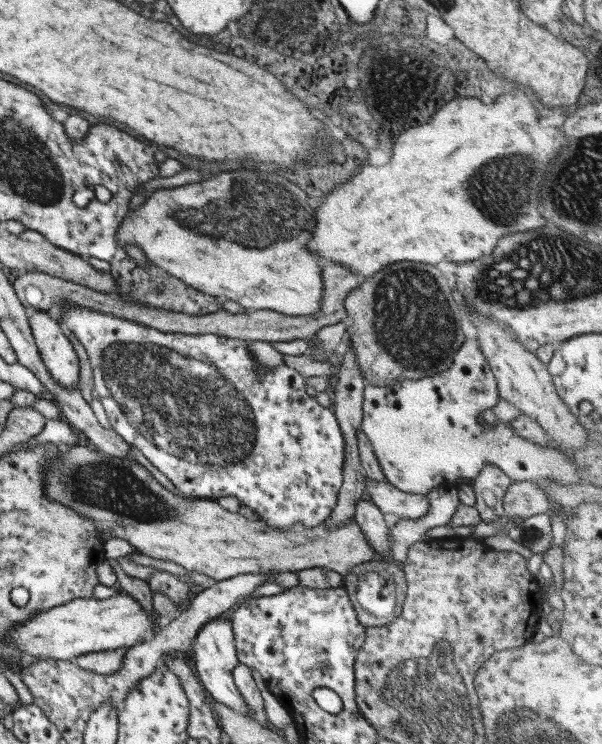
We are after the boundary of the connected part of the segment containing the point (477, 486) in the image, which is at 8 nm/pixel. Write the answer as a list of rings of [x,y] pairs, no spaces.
[[[486,463],[474,479],[475,507],[483,522],[501,519],[504,509],[502,498],[512,484],[511,478],[499,467]]]

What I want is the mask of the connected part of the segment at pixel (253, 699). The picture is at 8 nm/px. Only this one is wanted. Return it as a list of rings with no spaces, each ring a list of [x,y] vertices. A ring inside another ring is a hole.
[[[238,663],[232,675],[235,685],[249,708],[249,716],[261,725],[267,726],[268,717],[265,711],[265,702],[256,681],[254,681],[253,672],[246,665]]]

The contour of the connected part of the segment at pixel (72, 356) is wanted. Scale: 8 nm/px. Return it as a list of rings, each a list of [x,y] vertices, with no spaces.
[[[36,312],[28,322],[33,332],[41,359],[52,378],[64,388],[77,388],[80,376],[79,358],[69,337],[64,335],[60,325],[46,312]]]

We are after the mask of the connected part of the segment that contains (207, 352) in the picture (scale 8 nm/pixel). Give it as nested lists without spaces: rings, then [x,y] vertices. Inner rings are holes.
[[[65,304],[61,315],[64,315],[68,328],[78,337],[89,356],[93,370],[94,390],[98,392],[99,400],[105,408],[113,431],[122,436],[128,444],[141,450],[150,464],[160,470],[178,492],[196,496],[197,499],[236,496],[240,504],[254,510],[256,514],[259,514],[260,519],[272,528],[290,528],[296,523],[302,523],[306,528],[312,528],[322,524],[330,516],[343,485],[344,439],[333,411],[318,404],[306,392],[305,378],[296,370],[282,365],[261,379],[257,379],[257,366],[259,364],[249,349],[249,341],[226,338],[214,333],[194,335],[180,332],[160,332],[158,329],[76,304]]]

